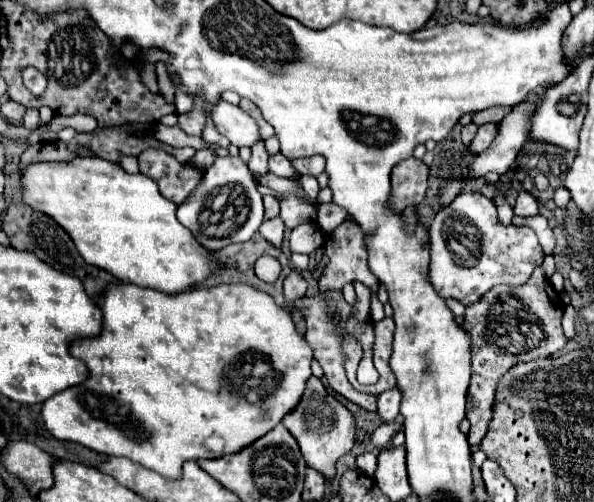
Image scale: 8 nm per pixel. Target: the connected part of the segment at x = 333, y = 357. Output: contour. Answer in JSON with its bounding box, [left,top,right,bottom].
[285,293,377,411]

